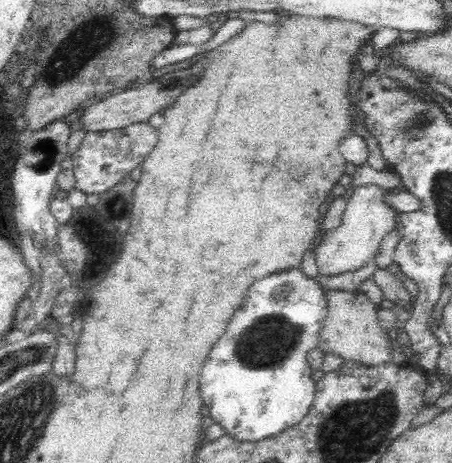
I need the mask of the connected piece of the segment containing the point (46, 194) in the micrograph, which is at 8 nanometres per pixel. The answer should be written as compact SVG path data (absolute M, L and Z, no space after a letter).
M56 120L48 124L44 129L33 132L26 138L23 145L24 151L16 160L16 166L12 178L12 190L14 190L13 216L16 230L19 234L34 236L36 242L40 242L40 252L54 252L59 250L57 246L57 220L50 212L49 204L56 191L56 182L61 163L69 159L68 139L71 136L71 126L65 121Z

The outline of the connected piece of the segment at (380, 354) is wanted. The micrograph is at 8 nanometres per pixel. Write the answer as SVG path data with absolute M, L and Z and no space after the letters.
M332 289L324 293L327 312L318 332L318 346L324 354L341 356L347 362L361 363L366 367L386 364L392 356L389 326L380 322L377 310L366 295L360 291L349 292Z

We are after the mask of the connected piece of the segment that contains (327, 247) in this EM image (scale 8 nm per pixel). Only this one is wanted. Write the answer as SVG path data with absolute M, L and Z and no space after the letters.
M376 184L352 188L352 196L346 204L342 223L331 229L316 248L316 265L320 276L332 276L343 272L353 272L372 262L380 240L396 228L398 212L386 203L390 191Z

